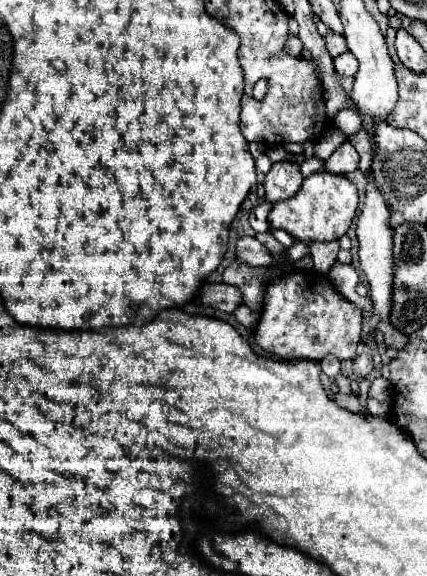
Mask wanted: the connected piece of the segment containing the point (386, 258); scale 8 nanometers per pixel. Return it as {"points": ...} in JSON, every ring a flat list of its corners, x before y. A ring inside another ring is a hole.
{"points":[[370,169,368,173,368,187,366,187,366,197,364,205,358,217,356,225,356,237,358,237,358,257,360,257,360,267,370,283,370,295,374,299,374,309,376,315,382,321,388,321,392,313,392,293,394,293,394,267,392,267,392,249,394,249,394,229,390,227,390,217,392,209,386,205,386,199,382,197,382,191,378,189,378,183,374,181,374,173]]}

